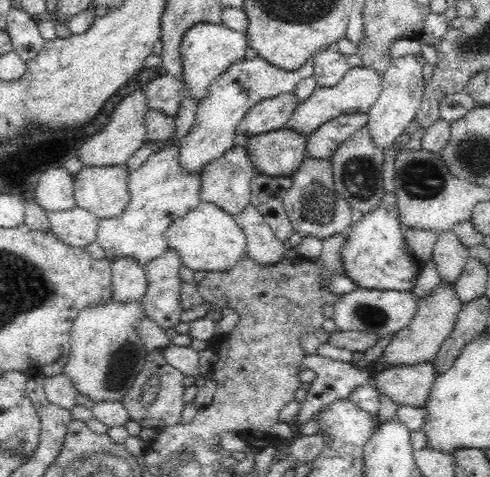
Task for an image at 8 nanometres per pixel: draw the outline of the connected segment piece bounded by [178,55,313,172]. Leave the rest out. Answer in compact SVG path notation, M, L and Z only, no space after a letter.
M260 55L245 58L230 64L228 68L216 76L208 86L206 96L199 101L195 123L189 134L183 138L180 145L180 163L190 172L201 171L205 164L222 156L234 146L236 128L244 120L244 116L259 102L276 98L285 93L293 93L300 80L313 74L313 58L294 71L278 68L264 60Z

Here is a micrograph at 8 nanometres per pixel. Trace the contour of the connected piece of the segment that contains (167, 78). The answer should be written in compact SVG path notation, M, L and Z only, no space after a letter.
M159 75L144 85L150 108L164 114L176 116L180 102L188 93L183 79L170 75Z

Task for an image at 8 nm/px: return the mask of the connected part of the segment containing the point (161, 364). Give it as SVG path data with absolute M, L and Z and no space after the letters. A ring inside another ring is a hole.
M152 352L147 357L147 362L145 368L138 374L136 381L133 383L132 388L124 395L122 403L128 413L130 413L130 418L138 420L145 428L152 428L159 430L164 427L172 427L179 423L179 418L181 415L181 410L184 401L184 374L181 374L176 368L169 366L166 363L162 354L158 352ZM156 377L159 384L159 391L149 405L144 405L142 401L142 392L144 392L144 386L153 378Z

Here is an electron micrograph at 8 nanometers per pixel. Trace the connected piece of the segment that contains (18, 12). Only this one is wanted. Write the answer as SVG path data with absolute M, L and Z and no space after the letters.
M17 4L9 10L5 29L12 37L14 51L26 62L32 60L45 43L33 16L20 9Z

